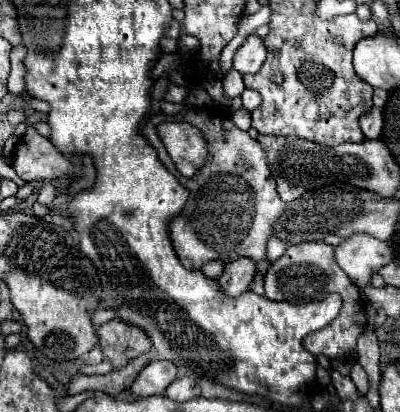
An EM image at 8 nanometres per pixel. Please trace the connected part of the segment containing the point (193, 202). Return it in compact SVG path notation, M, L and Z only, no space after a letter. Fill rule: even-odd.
M187 109L177 115L155 113L145 121L141 135L149 141L149 145L155 147L165 169L179 177L181 185L189 189L187 203L183 205L181 213L175 215L169 223L169 227L183 225L183 247L173 247L179 261L187 269L201 269L201 265L215 259L223 263L231 263L241 257L249 257L257 263L263 261L275 219L283 215L285 203L275 191L275 179L271 179L271 171L259 141L251 139L247 131L241 131L231 123L213 127L213 115L203 113L203 109ZM159 121L187 121L201 131L207 143L209 157L191 179L183 179L179 171L175 171L175 165L171 163L171 157L167 155L155 131L155 125Z

